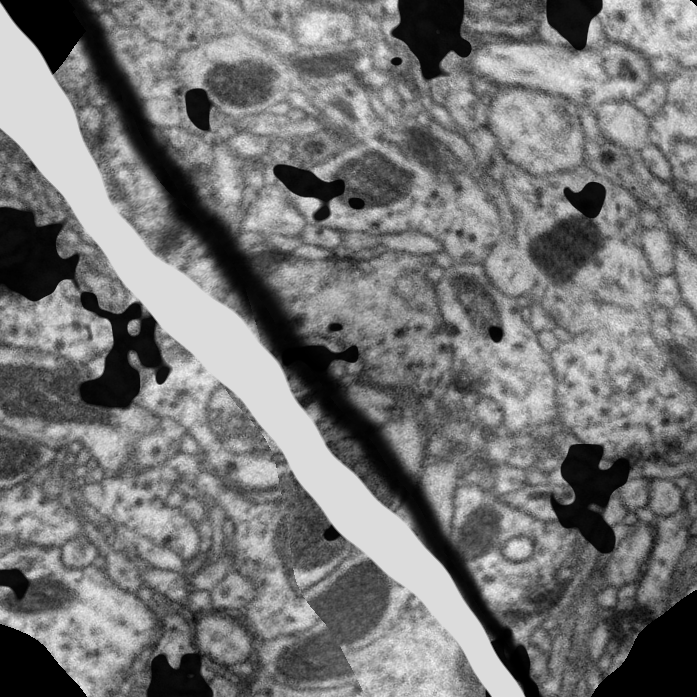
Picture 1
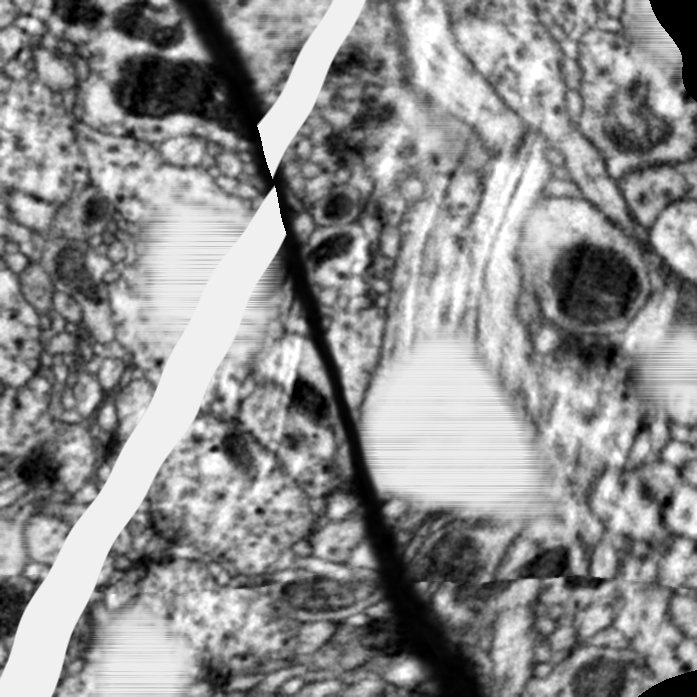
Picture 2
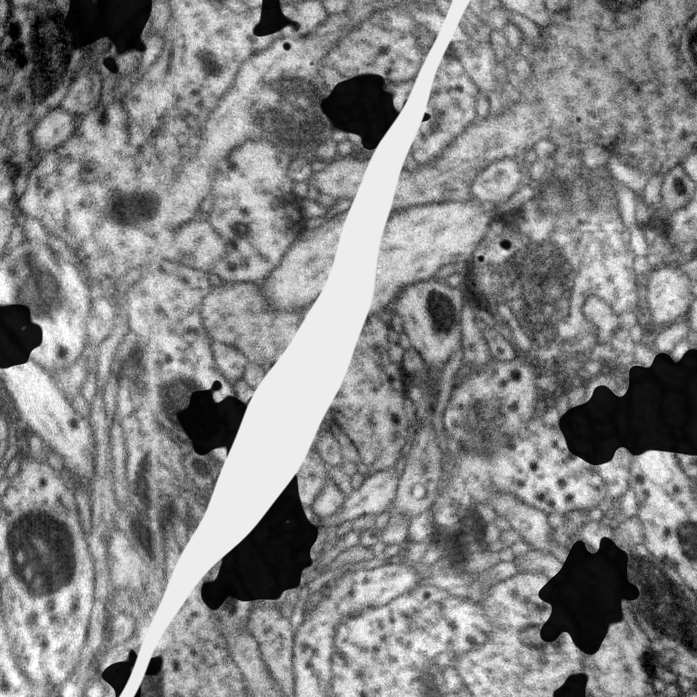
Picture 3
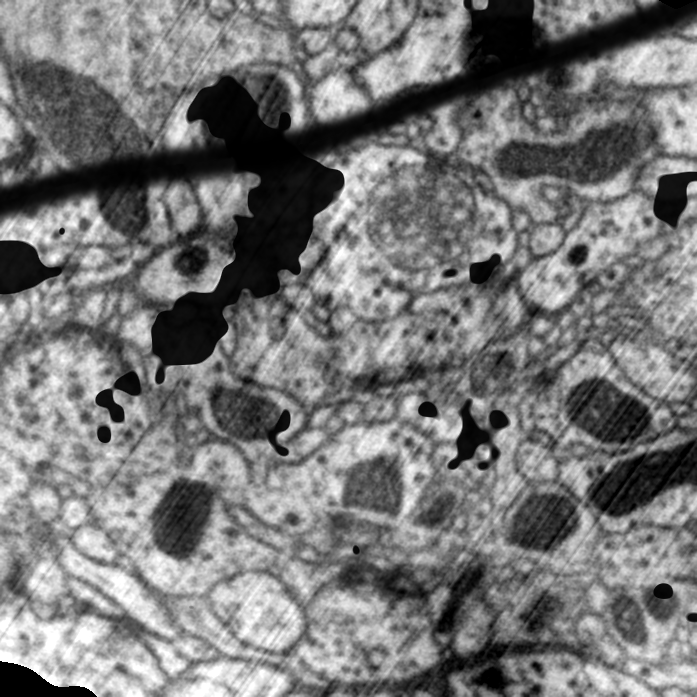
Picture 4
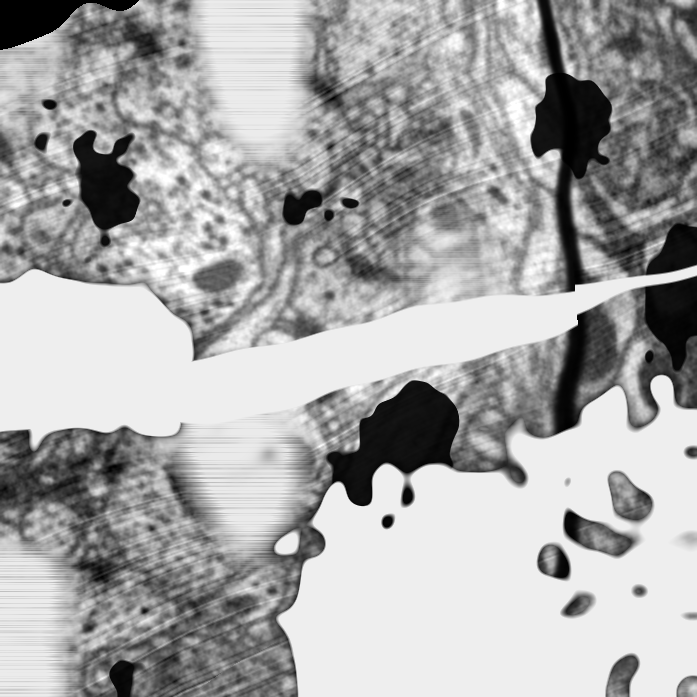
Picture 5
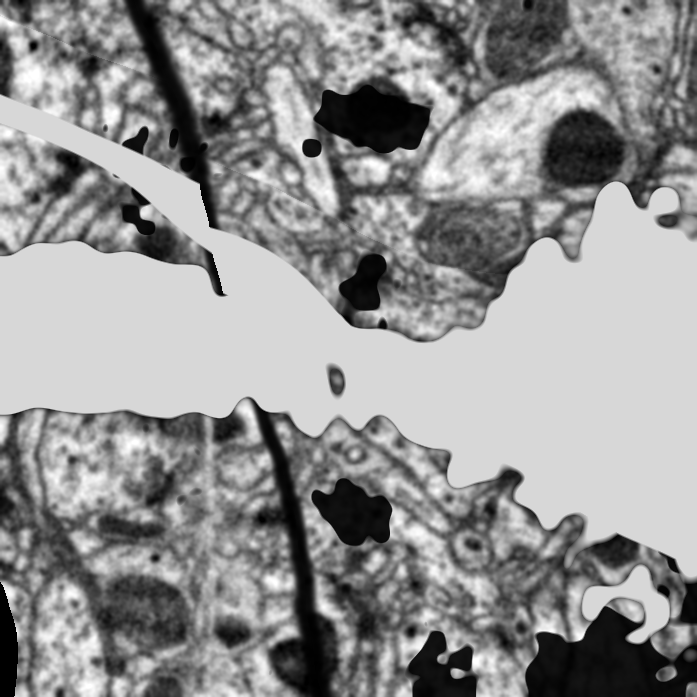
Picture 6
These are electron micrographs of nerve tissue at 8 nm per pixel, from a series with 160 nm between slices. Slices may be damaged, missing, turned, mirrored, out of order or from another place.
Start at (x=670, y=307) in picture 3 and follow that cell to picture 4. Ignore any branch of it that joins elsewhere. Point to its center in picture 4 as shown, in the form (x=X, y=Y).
(x=341, y=98)

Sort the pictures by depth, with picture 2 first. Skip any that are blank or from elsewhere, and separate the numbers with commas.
2, 5, 3, 1, 4, 6

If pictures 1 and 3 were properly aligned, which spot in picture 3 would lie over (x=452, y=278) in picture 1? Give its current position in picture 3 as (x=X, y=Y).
(x=228, y=283)

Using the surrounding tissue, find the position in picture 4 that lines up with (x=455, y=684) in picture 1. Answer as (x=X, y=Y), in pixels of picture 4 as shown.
(x=101, y=114)

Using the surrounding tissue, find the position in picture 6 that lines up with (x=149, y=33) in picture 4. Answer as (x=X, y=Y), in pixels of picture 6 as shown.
(x=618, y=55)

